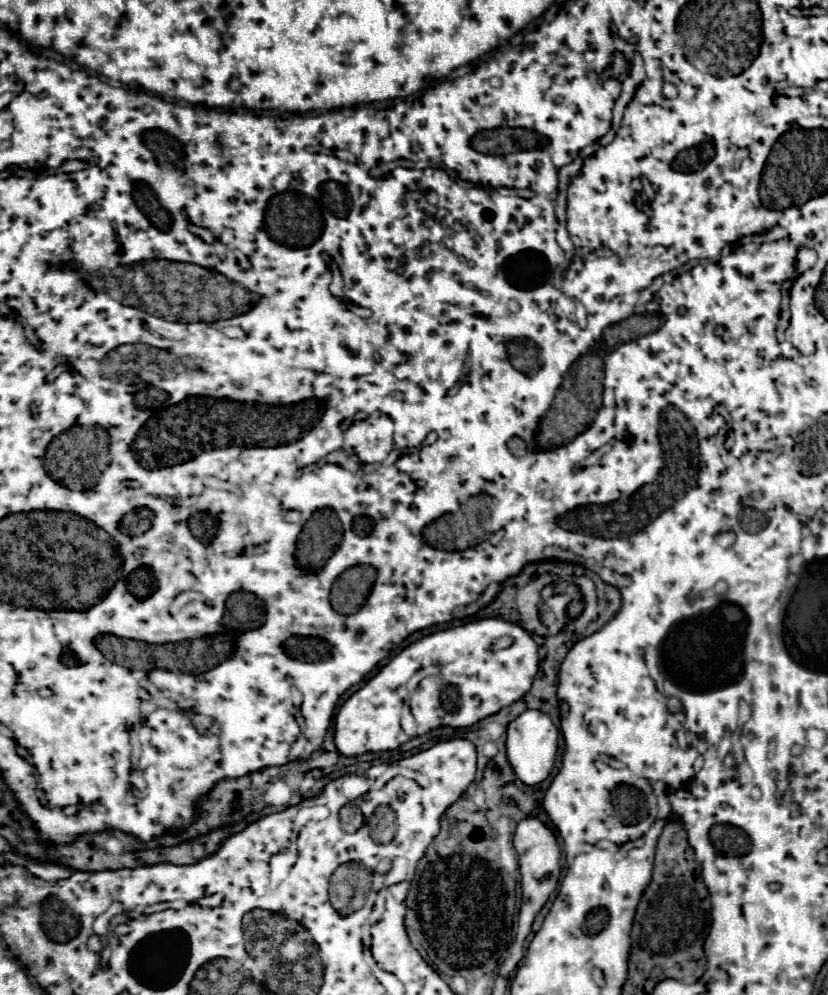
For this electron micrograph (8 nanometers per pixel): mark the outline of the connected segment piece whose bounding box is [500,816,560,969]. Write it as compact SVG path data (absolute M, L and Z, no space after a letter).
M529 816L521 820L514 833L514 849L520 859L520 875L522 875L522 907L520 907L520 917L518 917L518 937L510 949L510 957L504 961L500 969L516 969L518 961L522 959L522 947L524 939L532 931L532 921L536 913L544 907L548 901L550 893L558 887L560 879L560 845L556 841L556 835L550 827L546 827L540 819Z

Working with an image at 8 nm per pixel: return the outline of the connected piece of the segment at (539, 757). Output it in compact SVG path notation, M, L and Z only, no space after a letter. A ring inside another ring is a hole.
M524 711L508 725L508 761L518 775L518 779L528 786L534 786L545 780L554 767L554 757L558 751L558 729L550 717L542 711Z

